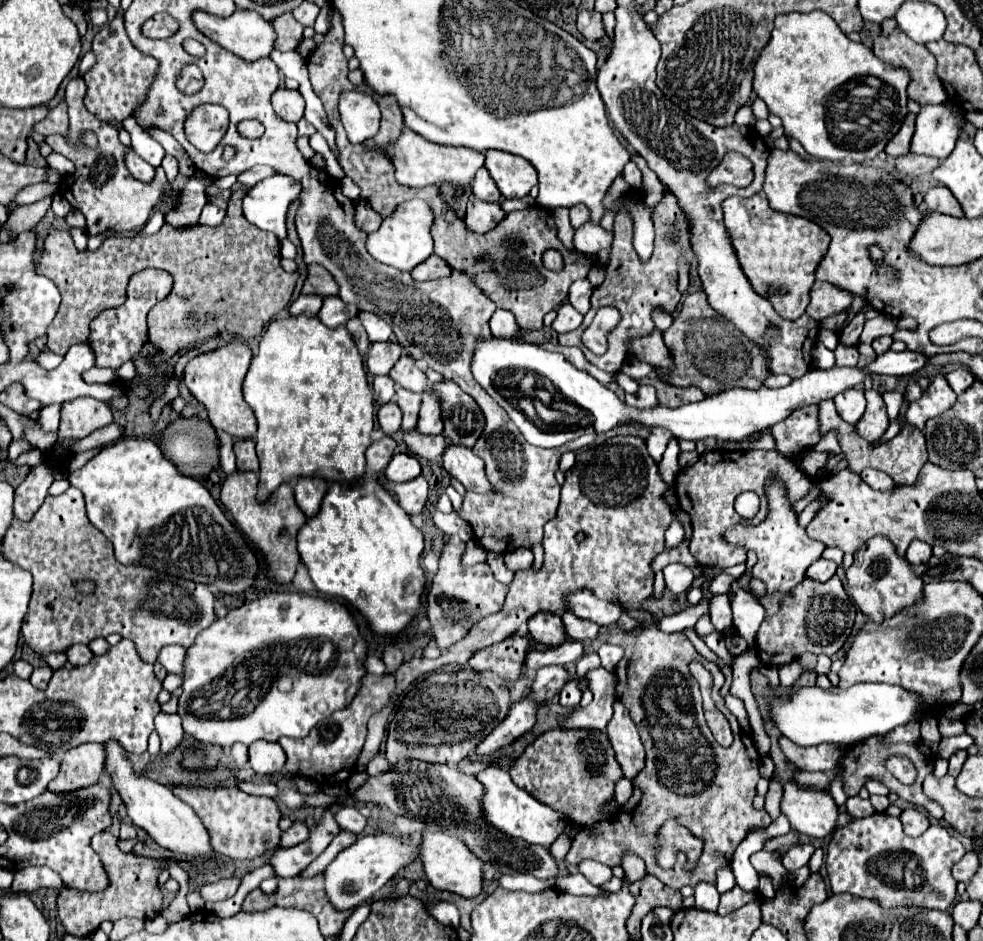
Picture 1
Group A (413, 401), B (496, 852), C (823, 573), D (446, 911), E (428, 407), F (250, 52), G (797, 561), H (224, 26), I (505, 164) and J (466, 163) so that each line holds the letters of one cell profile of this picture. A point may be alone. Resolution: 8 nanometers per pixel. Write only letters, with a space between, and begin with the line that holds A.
A
B
C
D
E
F H
G
I
J

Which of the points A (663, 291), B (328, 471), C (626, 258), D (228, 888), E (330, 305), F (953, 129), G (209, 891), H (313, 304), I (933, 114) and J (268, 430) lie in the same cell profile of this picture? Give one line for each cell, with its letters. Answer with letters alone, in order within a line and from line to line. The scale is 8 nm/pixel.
A C
B J
D G
E
F I
H

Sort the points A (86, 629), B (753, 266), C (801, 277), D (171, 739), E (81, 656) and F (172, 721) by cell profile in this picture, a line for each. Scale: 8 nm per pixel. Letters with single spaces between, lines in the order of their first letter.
A
B C
D F
E

